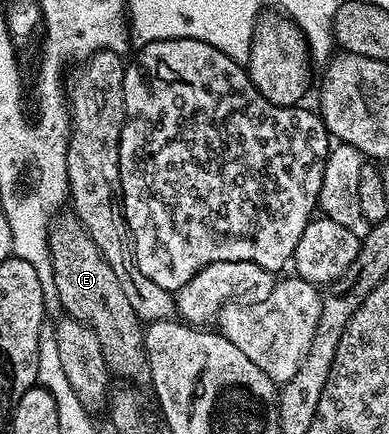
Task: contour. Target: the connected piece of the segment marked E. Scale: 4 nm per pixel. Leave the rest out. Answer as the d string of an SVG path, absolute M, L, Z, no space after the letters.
M71 212L60 213L47 231L47 243L60 307L70 317L97 332L101 352L112 375L144 377L147 374L147 357L143 347L144 323L137 316L133 304L129 304L125 291L121 289L121 280L117 280L113 268L109 268L109 260L101 256L101 248L93 244L93 236L89 236L82 220Z

